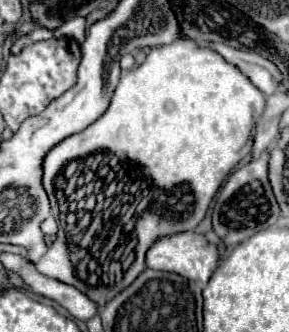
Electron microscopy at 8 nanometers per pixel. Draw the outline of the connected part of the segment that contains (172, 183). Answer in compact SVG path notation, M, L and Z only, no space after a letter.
M189 39L151 49L143 65L121 75L109 109L95 123L47 151L41 179L49 195L51 215L55 217L57 171L61 171L69 159L85 159L85 155L93 155L93 151L109 151L109 155L117 155L117 159L125 159L125 163L133 163L133 167L141 167L141 175L145 175L145 179L153 183L153 191L157 191L157 203L137 215L137 227L133 227L133 235L137 235L133 263L121 267L117 279L89 279L89 275L81 275L81 271L73 267L73 259L69 259L69 235L61 231L47 253L35 263L37 271L73 285L103 309L109 299L119 295L141 275L145 255L157 239L193 231L201 223L225 177L239 161L251 155L253 127L263 109L265 95L215 51L197 47Z

